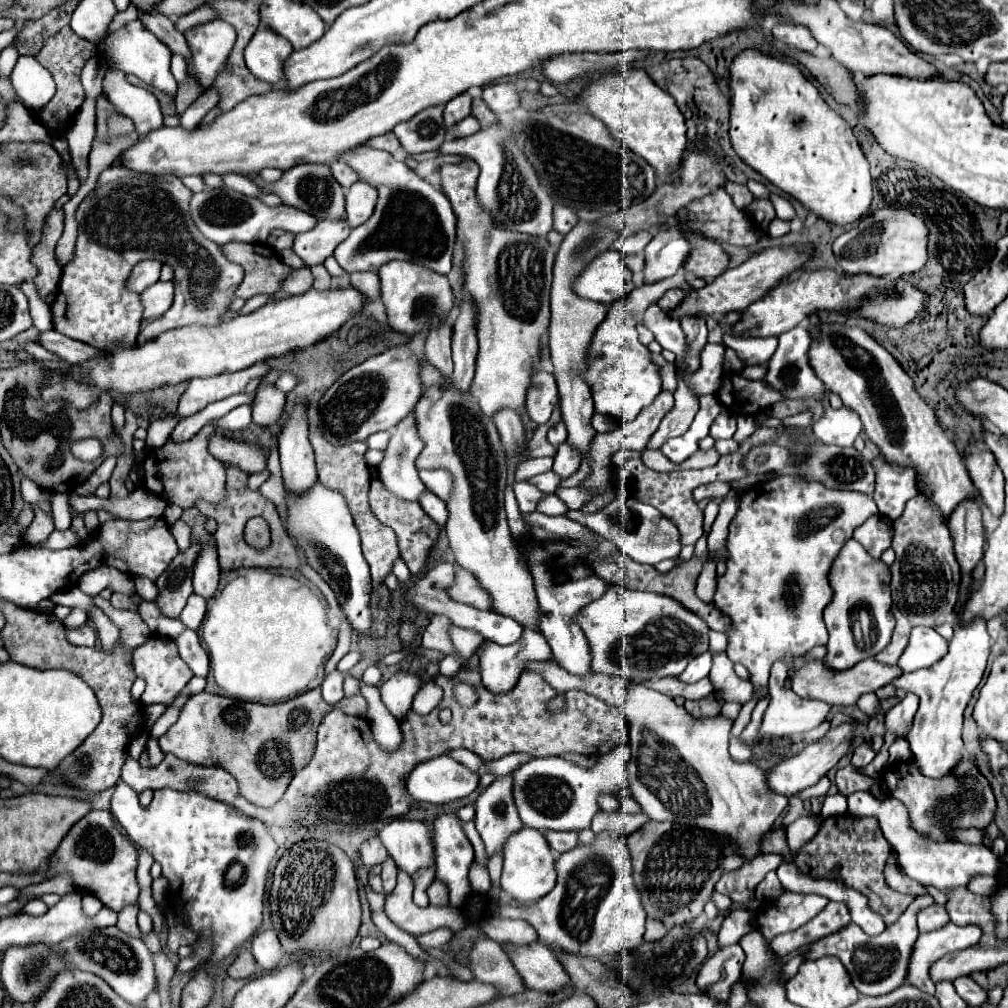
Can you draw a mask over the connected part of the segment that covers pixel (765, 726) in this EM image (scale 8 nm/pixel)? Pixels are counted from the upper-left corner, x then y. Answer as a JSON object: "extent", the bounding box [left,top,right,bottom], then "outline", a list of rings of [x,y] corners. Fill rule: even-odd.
{"extent":[758,661,831,741],"outline":[[[783,661],[773,663],[771,667],[771,679],[769,679],[769,695],[771,695],[771,703],[763,715],[761,727],[758,731],[758,741],[763,738],[771,737],[787,737],[787,735],[795,735],[795,733],[805,733],[813,727],[817,727],[829,713],[831,705],[821,703],[821,701],[809,701],[809,699],[801,699],[797,697],[793,691],[785,691],[783,689],[783,681],[787,677],[787,665]]]}

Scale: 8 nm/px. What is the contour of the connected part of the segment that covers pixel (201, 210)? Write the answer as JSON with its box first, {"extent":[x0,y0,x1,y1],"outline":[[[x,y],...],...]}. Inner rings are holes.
{"extent":[191,187,319,245],"outline":[[[221,187],[221,189],[207,189],[203,193],[195,193],[191,199],[191,217],[199,231],[215,241],[217,245],[227,245],[231,241],[245,241],[245,243],[265,243],[271,229],[283,229],[289,233],[305,233],[311,231],[319,221],[301,209],[279,205],[269,207],[261,199],[245,197],[233,189]]]}

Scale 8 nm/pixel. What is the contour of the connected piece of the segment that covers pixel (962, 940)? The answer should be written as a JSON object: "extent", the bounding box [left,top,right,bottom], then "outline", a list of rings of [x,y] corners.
{"extent":[907,923,983,995],"outline":[[[947,923],[945,927],[931,931],[931,933],[921,933],[913,947],[913,957],[909,963],[909,975],[907,975],[909,983],[921,991],[933,995],[936,986],[929,979],[929,973],[927,973],[929,965],[947,953],[977,945],[981,937],[983,937],[983,931],[979,925],[959,927],[953,923]]]}

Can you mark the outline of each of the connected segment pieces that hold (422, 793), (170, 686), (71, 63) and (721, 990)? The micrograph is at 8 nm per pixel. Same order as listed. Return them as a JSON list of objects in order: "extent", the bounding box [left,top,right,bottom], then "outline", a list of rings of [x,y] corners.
[{"extent":[407,755,479,803],"outline":[[[441,755],[417,765],[407,779],[407,791],[415,801],[449,803],[471,795],[479,785],[479,775],[449,755]]]},{"extent":[133,635,193,705],"outline":[[[153,635],[145,645],[137,647],[133,651],[133,665],[135,665],[137,677],[145,679],[145,683],[147,683],[145,693],[141,695],[141,701],[145,705],[153,705],[153,703],[171,705],[175,701],[175,697],[183,691],[183,687],[189,683],[189,679],[193,677],[193,671],[181,661],[181,657],[177,653],[175,641],[169,637],[165,639],[161,635]]]},{"extent":[37,27,97,137],"outline":[[[65,27],[65,29],[61,29],[55,37],[51,37],[51,39],[45,43],[45,47],[41,49],[41,53],[37,55],[37,61],[53,75],[53,79],[55,79],[55,83],[57,83],[57,93],[55,93],[55,97],[53,97],[53,99],[39,111],[39,115],[37,115],[39,121],[49,129],[49,133],[51,133],[53,137],[55,137],[57,131],[63,129],[63,125],[65,125],[67,121],[73,119],[73,115],[79,111],[79,107],[81,107],[81,103],[83,103],[83,99],[85,99],[85,93],[83,93],[83,85],[81,85],[79,75],[81,75],[83,65],[95,55],[95,51],[97,51],[97,47],[95,47],[93,43],[77,37],[71,27]]]},{"extent":[697,945,745,1003],"outline":[[[739,945],[719,947],[715,955],[711,955],[701,971],[697,973],[697,987],[707,997],[713,997],[719,1003],[727,1003],[731,995],[731,987],[739,981],[741,967],[745,961],[745,953]]]}]

